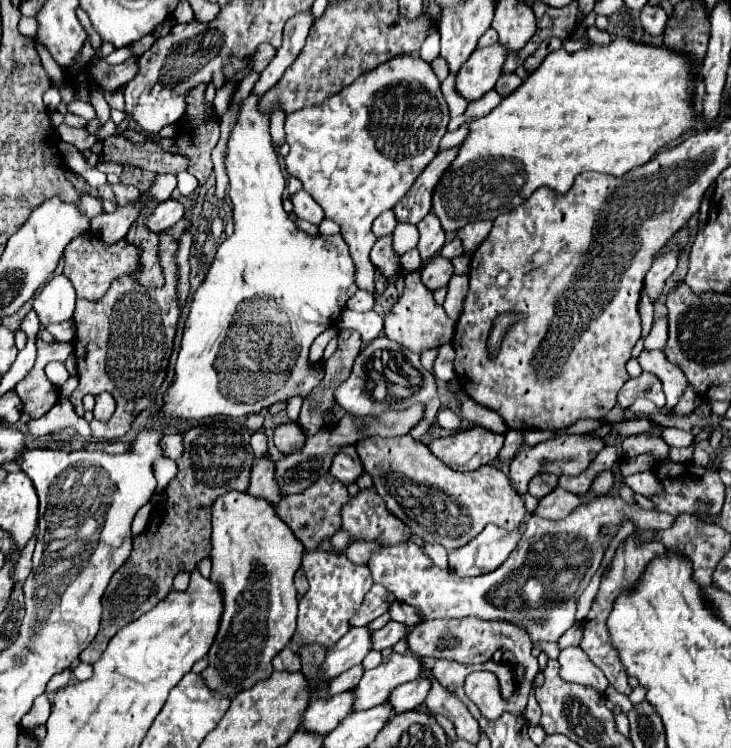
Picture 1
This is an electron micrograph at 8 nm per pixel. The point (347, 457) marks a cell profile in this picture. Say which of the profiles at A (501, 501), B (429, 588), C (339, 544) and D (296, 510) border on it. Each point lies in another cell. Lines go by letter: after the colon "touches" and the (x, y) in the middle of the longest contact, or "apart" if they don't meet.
A: touches (359, 457)
B: apart
C: apart
D: touches (337, 480)

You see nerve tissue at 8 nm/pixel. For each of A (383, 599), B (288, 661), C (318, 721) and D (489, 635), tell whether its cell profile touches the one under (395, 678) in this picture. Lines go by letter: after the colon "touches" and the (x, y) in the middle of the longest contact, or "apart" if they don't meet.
A: apart
B: apart
C: touches (352, 701)
D: touches (416, 655)

